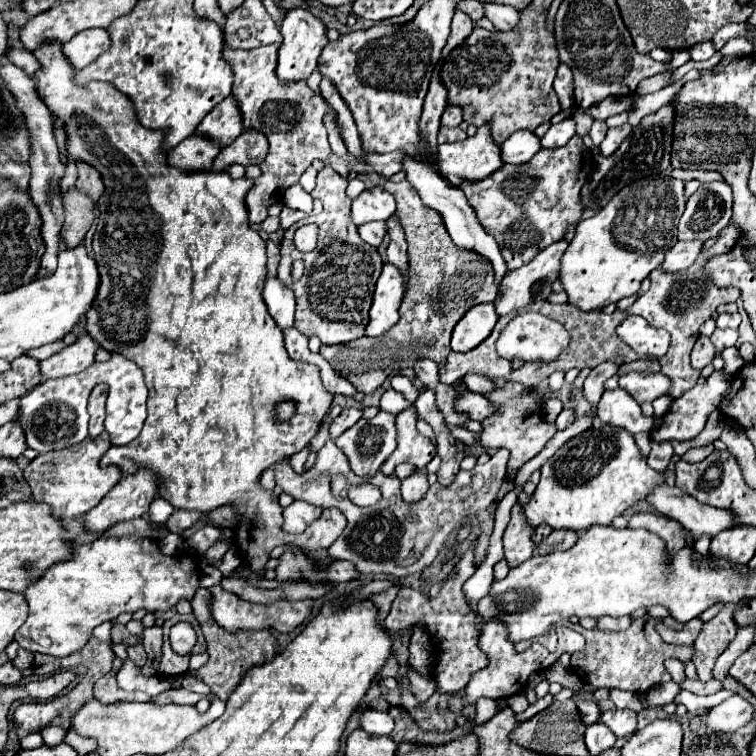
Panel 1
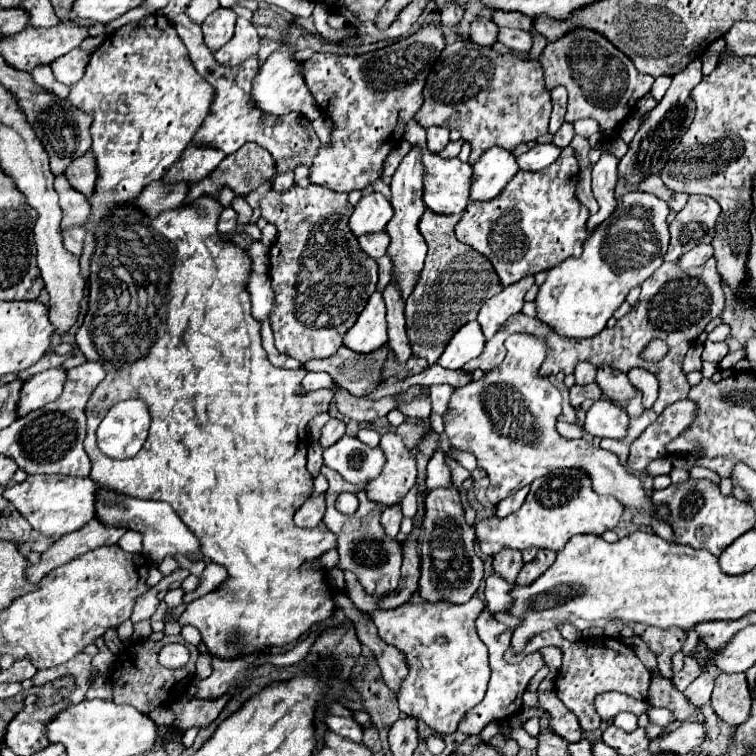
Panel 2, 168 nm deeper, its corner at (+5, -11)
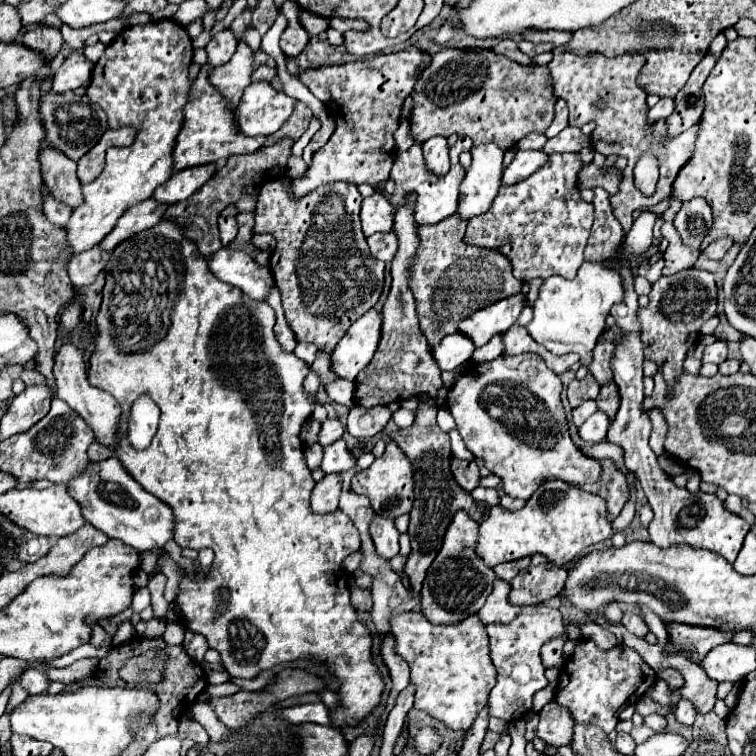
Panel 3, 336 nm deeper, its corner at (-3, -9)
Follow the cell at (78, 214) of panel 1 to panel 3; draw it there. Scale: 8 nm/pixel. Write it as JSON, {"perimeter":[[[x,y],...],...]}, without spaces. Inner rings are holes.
{"perimeter":[[[46,146],[38,160],[44,186],[54,194],[54,198],[76,208],[82,202],[82,184],[76,176],[76,162],[66,158],[66,154],[58,154],[52,146]]]}

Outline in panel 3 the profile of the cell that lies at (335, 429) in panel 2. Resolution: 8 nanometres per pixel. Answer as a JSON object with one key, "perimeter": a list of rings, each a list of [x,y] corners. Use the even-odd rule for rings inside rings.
{"perimeter":[[[334,418],[334,420],[324,420],[322,422],[322,428],[320,428],[320,434],[318,434],[318,442],[322,446],[328,446],[332,442],[336,442],[344,432],[344,426]]]}

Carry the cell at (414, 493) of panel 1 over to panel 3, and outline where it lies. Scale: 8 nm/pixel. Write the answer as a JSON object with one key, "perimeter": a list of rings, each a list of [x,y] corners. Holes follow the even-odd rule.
{"perimeter":[[[374,516],[370,522],[370,536],[376,548],[376,554],[390,560],[398,554],[398,530],[394,526],[394,520]]]}

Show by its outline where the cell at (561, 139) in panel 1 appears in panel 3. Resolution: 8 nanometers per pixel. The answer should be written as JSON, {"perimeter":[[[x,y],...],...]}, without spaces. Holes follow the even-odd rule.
{"perimeter":[[[528,150],[528,152],[516,152],[514,160],[502,174],[502,186],[510,186],[516,182],[526,180],[530,174],[534,174],[542,164],[546,164],[548,154],[542,150]]]}

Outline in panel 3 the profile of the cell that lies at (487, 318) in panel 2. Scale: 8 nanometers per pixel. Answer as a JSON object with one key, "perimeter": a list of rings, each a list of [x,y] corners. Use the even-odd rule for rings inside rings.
{"perimeter":[[[514,294],[502,302],[486,306],[458,324],[458,332],[468,336],[476,348],[484,346],[494,334],[506,332],[522,312],[522,294]]]}

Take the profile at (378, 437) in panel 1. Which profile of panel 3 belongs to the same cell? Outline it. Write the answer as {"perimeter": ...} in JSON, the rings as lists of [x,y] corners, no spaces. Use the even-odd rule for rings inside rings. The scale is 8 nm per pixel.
{"perimeter":[[[338,440],[330,446],[324,448],[324,456],[322,456],[322,464],[320,468],[326,472],[326,474],[332,474],[332,472],[346,472],[350,468],[356,466],[356,460],[354,456],[346,450],[346,444],[344,440]]]}

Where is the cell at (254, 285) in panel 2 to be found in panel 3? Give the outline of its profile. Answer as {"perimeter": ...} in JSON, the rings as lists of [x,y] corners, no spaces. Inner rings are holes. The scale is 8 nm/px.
{"perimeter":[[[220,248],[208,258],[208,270],[220,280],[226,282],[254,300],[266,300],[274,278],[268,268],[256,266],[250,254],[232,248]]]}

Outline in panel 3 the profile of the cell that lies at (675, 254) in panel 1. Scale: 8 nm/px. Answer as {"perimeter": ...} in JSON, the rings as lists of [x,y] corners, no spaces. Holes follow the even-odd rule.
{"perimeter":[[[718,238],[718,240],[714,240],[714,242],[704,250],[704,256],[712,258],[712,260],[720,260],[720,258],[728,252],[728,248],[730,248],[732,244],[734,244],[732,238]]]}

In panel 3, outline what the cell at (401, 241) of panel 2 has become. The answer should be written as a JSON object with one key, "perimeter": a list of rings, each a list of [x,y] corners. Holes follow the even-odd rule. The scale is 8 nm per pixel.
{"perimeter":[[[406,202],[406,206],[402,206],[394,216],[394,232],[400,240],[400,248],[392,262],[392,288],[382,306],[382,338],[378,350],[374,352],[374,358],[370,360],[366,370],[362,370],[356,378],[356,392],[354,392],[356,404],[366,410],[374,406],[388,406],[392,402],[400,402],[418,394],[436,396],[436,392],[442,388],[440,368],[436,366],[430,354],[426,338],[418,330],[414,296],[408,288],[410,258],[416,254],[418,248],[416,228],[418,226],[414,222],[414,206]]]}

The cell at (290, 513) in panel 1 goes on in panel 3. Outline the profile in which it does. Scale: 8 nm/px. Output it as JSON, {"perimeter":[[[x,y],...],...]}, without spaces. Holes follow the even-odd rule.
{"perimeter":[[[326,474],[322,480],[316,482],[312,496],[310,496],[310,510],[314,514],[330,514],[338,508],[338,498],[342,490],[342,476],[340,474]]]}

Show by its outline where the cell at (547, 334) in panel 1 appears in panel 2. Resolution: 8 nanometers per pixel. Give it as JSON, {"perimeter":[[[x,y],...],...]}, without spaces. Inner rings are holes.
{"perimeter":[[[516,332],[514,336],[506,338],[506,350],[508,350],[508,354],[506,354],[504,362],[496,370],[486,372],[484,380],[470,382],[464,388],[456,388],[456,392],[454,392],[452,400],[450,400],[450,412],[444,416],[444,434],[448,436],[450,444],[456,450],[472,452],[476,456],[476,460],[478,460],[478,466],[486,470],[486,474],[490,478],[490,486],[486,490],[488,500],[492,504],[498,504],[506,496],[518,492],[520,488],[528,486],[536,478],[548,474],[548,470],[552,472],[556,468],[582,468],[592,478],[594,490],[598,494],[616,496],[626,508],[648,510],[648,506],[650,506],[652,514],[658,520],[668,522],[670,520],[670,508],[666,508],[666,504],[654,506],[654,502],[646,494],[646,488],[644,488],[642,480],[638,476],[634,476],[634,474],[628,474],[626,468],[620,464],[616,454],[612,454],[608,450],[602,450],[602,448],[596,448],[584,438],[568,440],[568,438],[558,434],[556,418],[560,414],[562,396],[560,396],[558,388],[552,386],[550,380],[536,376],[538,368],[546,360],[546,352],[548,352],[546,340],[542,340],[538,336],[526,336],[526,332]]]}

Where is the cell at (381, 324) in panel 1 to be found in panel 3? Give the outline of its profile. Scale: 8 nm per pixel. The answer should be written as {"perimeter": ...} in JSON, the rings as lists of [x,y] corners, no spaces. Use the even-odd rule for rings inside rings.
{"perimeter":[[[370,310],[348,328],[330,356],[330,370],[338,378],[354,380],[356,374],[366,368],[380,342],[380,326],[380,312]]]}

